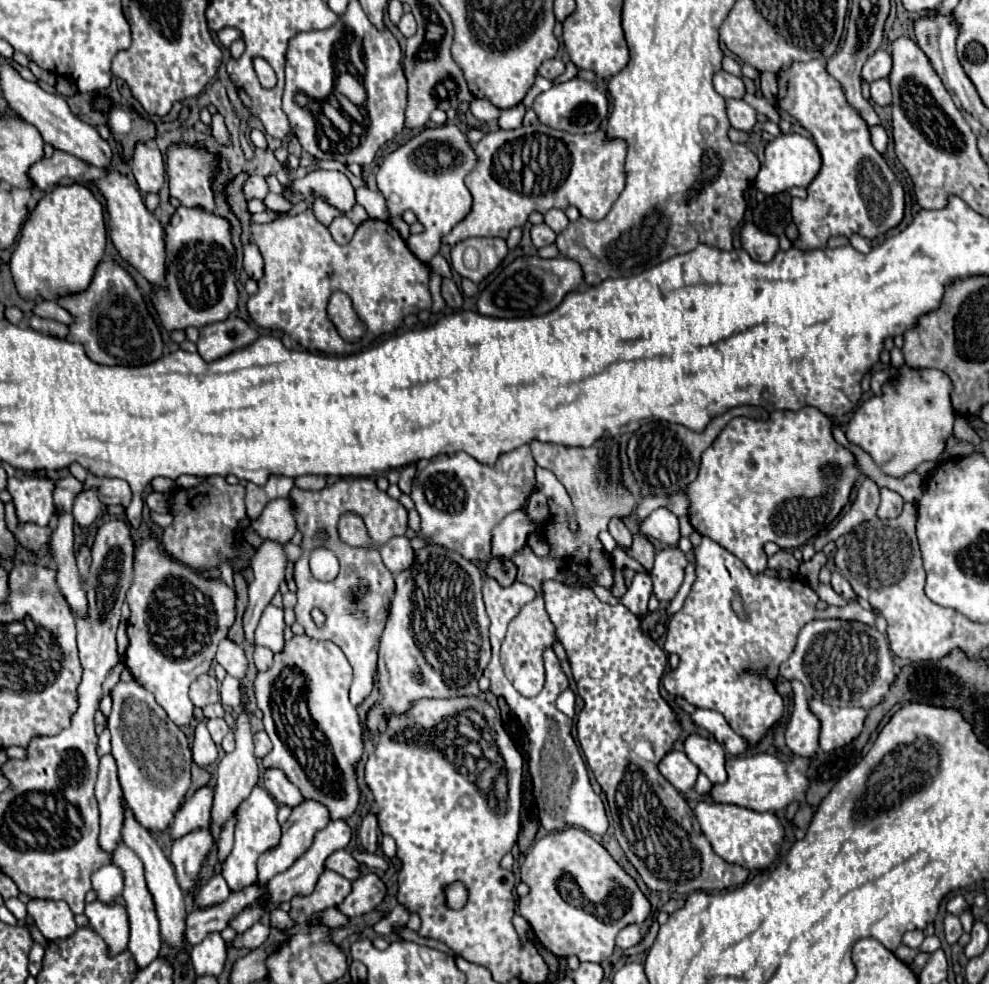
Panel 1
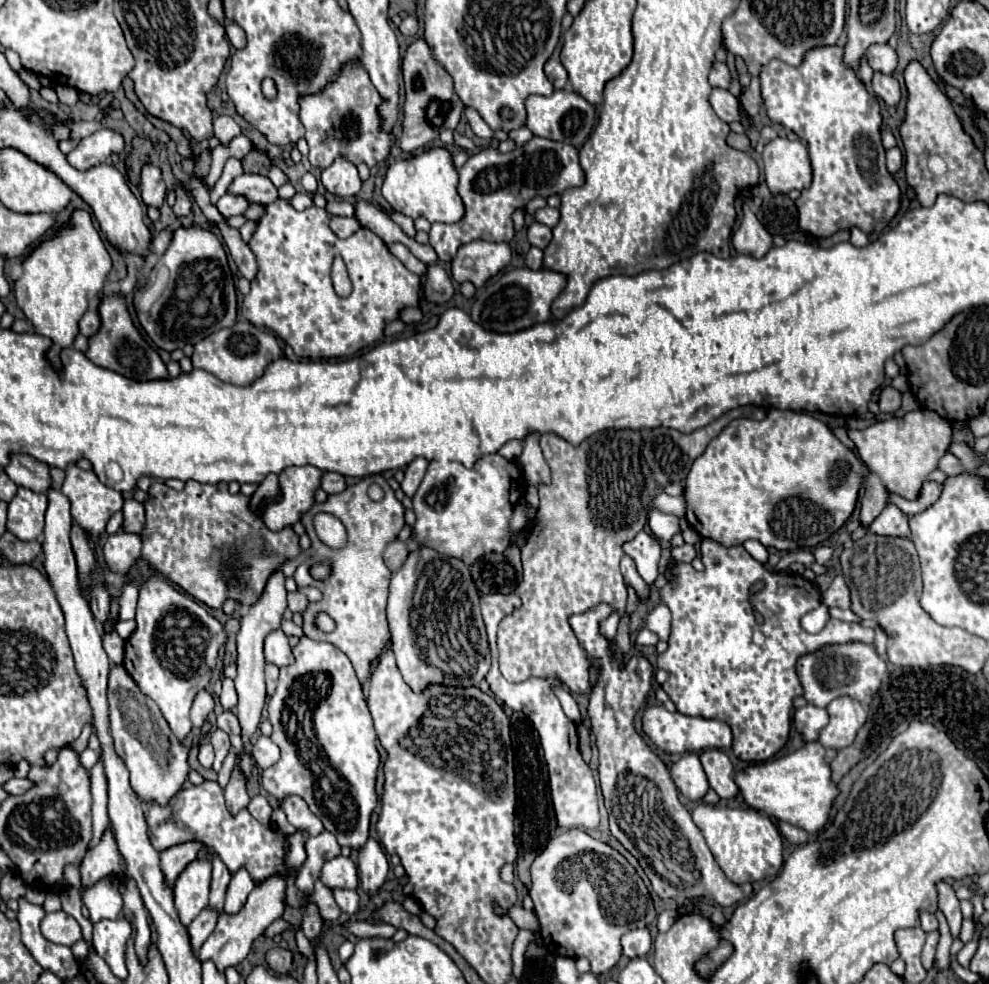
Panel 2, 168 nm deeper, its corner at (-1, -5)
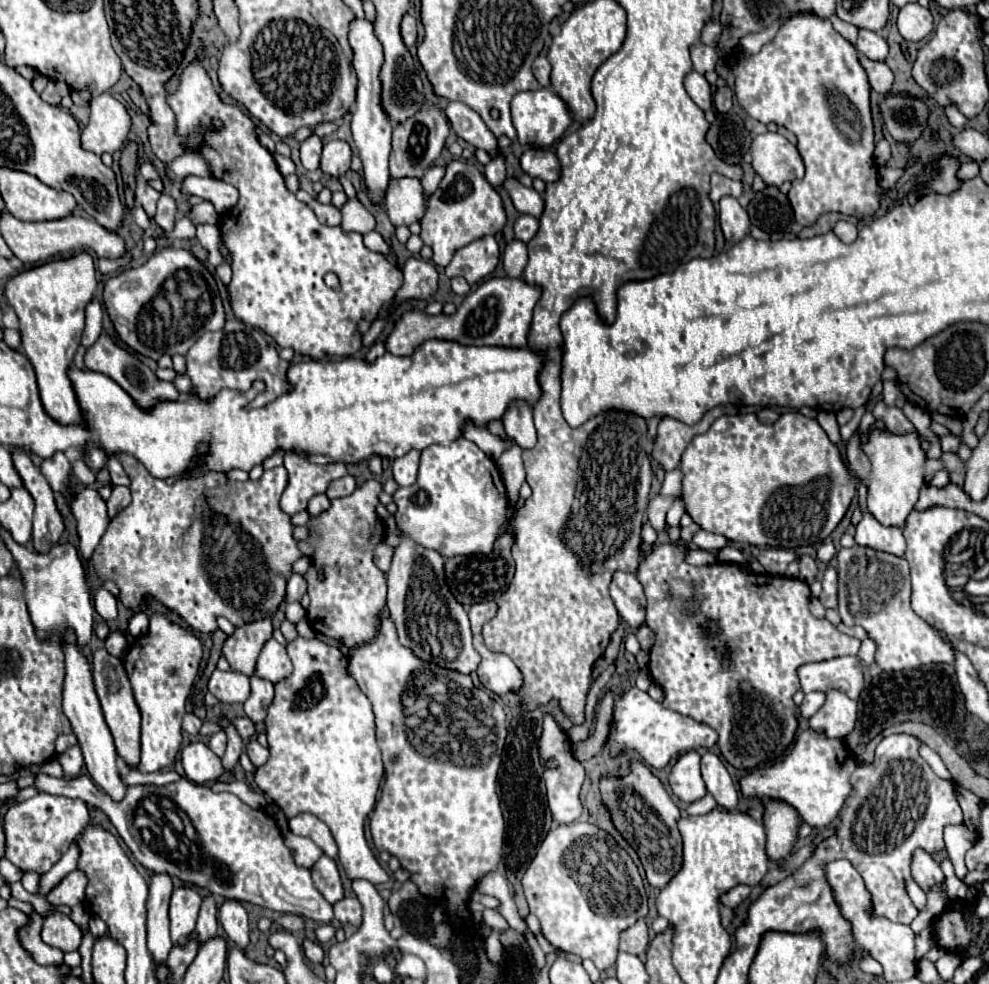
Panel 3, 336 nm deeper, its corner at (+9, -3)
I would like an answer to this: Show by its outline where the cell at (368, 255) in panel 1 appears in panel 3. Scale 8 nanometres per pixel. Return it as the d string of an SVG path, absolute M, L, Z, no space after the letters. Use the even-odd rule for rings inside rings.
M192 63L184 69L182 85L176 93L168 95L168 105L176 113L180 135L188 135L200 123L208 127L208 133L204 135L204 141L198 147L198 151L210 163L212 175L216 179L228 181L240 191L238 203L220 219L222 241L232 253L232 283L228 291L234 315L242 323L250 323L252 327L264 329L264 333L270 335L280 347L292 347L296 353L306 357L348 357L358 353L362 347L362 333L358 331L358 323L362 319L374 321L382 305L394 299L396 291L402 287L400 269L396 265L390 265L390 261L384 255L366 249L360 233L344 233L342 227L328 227L318 223L312 207L300 203L286 189L272 155L258 143L254 135L252 119L244 115L236 105L226 105L220 101L218 93L210 83L210 77L206 75L200 63ZM212 117L224 121L222 131L214 131L210 127ZM328 271L334 271L338 275L340 291L334 291L324 285L322 277Z

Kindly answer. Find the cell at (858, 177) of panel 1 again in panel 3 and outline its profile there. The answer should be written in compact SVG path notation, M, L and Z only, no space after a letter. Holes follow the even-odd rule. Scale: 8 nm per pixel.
M796 15L792 19L788 19L776 33L774 41L766 43L762 47L762 51L758 55L752 55L748 59L736 59L736 57L730 57L730 65L736 73L736 99L738 103L742 105L742 109L752 117L752 119L758 119L760 123L776 123L780 127L786 127L788 131L792 131L798 139L798 151L804 159L804 165L806 165L806 175L804 179L800 181L794 181L792 183L792 189L788 191L788 199L790 199L790 205L794 209L794 219L798 225L802 227L810 227L816 223L816 219L824 213L832 213L832 211L838 211L838 213L846 213L846 215L854 215L858 219L866 219L866 217L872 217L878 209L880 209L880 187L878 187L878 167L874 163L874 125L872 125L872 113L870 113L870 85L868 85L868 77L866 77L866 71L862 69L862 65L858 63L858 57L856 57L856 49L832 27L830 19L818 19L814 15Z

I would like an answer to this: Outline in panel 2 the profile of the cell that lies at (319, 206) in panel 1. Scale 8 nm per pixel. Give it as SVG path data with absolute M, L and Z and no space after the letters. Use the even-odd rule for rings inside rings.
M336 199L336 201L330 201L326 205L328 213L330 215L344 215L344 217L354 217L354 205L348 201L348 199Z

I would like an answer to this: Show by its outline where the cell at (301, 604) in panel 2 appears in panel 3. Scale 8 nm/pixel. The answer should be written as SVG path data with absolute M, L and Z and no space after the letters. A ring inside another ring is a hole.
M292 575L286 583L286 603L300 601L302 595L306 593L306 581L302 575Z

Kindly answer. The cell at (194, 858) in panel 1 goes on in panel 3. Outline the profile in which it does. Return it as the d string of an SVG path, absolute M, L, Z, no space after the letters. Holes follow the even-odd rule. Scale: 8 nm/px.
M180 885L180 887L174 889L172 901L170 901L170 935L172 935L172 943L182 945L186 935L194 931L200 901L202 901L202 897L198 895L196 887L192 887L192 885Z

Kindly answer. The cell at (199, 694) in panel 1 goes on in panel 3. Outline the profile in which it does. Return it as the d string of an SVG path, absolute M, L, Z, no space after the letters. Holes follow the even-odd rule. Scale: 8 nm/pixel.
M186 713L184 715L184 719L182 719L182 729L184 731L188 731L190 735L198 735L200 727L202 727L202 721L194 713Z

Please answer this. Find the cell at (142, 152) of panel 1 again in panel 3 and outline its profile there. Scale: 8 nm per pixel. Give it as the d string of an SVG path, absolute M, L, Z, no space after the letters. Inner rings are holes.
M138 181L138 187L136 187L136 201L144 207L144 211L148 213L148 217L154 217L154 211L156 211L156 201L158 201L160 193L156 189L150 187L148 181Z

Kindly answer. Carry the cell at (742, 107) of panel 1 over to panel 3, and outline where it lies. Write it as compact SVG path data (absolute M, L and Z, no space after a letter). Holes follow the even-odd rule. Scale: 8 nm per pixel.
M692 71L686 79L684 79L684 85L686 85L686 91L690 95L690 99L702 109L702 111L712 111L714 109L714 93L712 93L712 87L710 83L706 81L704 75Z

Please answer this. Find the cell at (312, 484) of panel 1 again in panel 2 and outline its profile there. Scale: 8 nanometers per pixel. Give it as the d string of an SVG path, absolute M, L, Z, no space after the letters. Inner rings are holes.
M326 473L322 477L322 489L332 495L332 493L342 493L346 489L346 477L340 473Z

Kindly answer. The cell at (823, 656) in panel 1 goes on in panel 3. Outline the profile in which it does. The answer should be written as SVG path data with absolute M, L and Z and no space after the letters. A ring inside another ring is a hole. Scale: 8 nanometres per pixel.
M846 655L836 659L826 659L820 663L806 663L798 669L800 687L804 693L812 691L844 691L850 699L858 699L864 687L864 673L858 657Z

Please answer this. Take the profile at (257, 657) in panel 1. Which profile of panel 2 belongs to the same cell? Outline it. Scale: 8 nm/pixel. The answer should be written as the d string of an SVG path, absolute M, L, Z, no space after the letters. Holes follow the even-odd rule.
M266 665L266 695L272 697L274 689L278 683L278 667L276 665Z

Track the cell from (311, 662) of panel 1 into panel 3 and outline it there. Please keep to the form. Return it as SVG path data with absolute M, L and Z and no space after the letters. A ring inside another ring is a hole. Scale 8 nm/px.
M296 637L292 643L286 645L286 651L292 659L294 671L290 677L274 685L272 707L268 707L268 715L264 719L270 759L256 769L254 783L264 795L268 795L272 803L276 803L284 811L286 817L308 811L324 821L334 835L334 841L338 845L338 859L350 879L360 877L368 879L374 885L384 883L390 877L378 865L364 837L364 819L374 809L380 779L384 775L380 749L374 737L372 705L368 703L360 687L356 687L352 675L348 675L348 659L338 647L328 645L316 637Z

